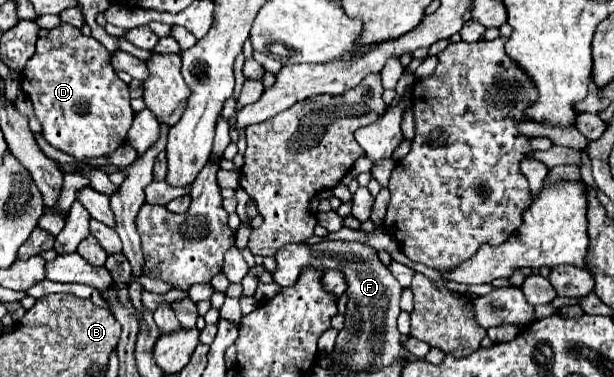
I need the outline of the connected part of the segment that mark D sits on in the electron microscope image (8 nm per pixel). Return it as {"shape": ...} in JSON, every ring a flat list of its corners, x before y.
{"shape":[[59,24,47,36,37,40,37,50,25,64,21,74,21,90,29,96,35,108,35,116,41,122,43,138,57,150,77,158,99,158,113,154,125,144,127,132,133,124,135,112,131,108,129,86,115,74,111,66,111,54,93,36,83,36,79,28,71,24]]}

